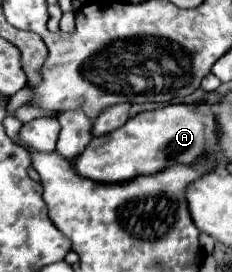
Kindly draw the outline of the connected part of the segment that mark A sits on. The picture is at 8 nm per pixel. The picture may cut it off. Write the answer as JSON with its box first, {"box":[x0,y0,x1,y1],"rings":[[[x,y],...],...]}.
{"box":[72,104,216,182],"rings":[[[170,104],[166,108],[140,112],[134,118],[130,118],[124,126],[114,130],[112,134],[104,134],[98,138],[92,138],[92,142],[86,146],[86,150],[72,160],[72,168],[82,178],[90,178],[96,182],[124,182],[140,174],[156,174],[164,170],[164,166],[172,164],[188,164],[196,158],[208,154],[216,146],[216,122],[212,122],[212,110],[206,104]]]}

